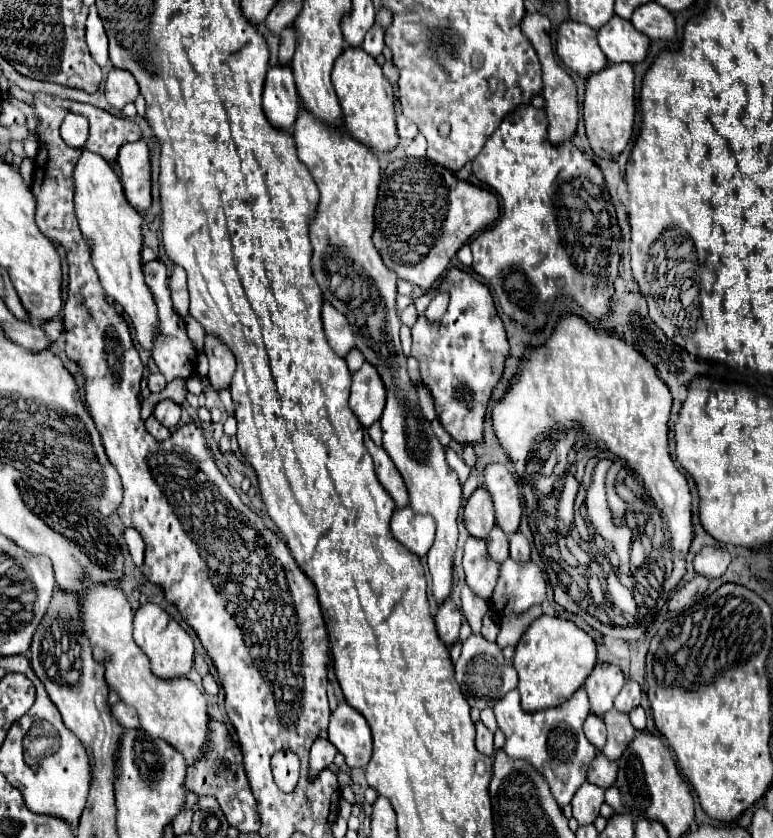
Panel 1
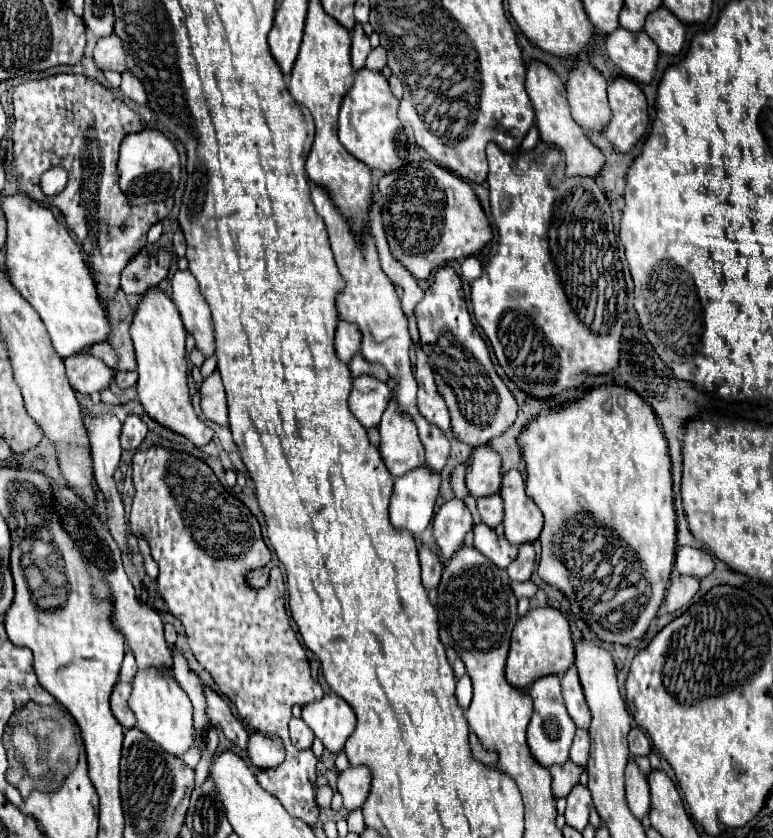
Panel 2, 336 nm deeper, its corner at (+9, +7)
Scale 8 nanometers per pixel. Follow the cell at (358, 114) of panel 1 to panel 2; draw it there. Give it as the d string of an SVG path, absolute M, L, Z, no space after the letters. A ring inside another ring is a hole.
M368 68L358 70L354 74L352 88L346 92L340 106L340 118L338 118L340 142L350 154L354 154L370 168L390 172L398 170L400 166L406 166L408 162L414 160L416 144L412 130L402 128L396 110L398 110L398 100L392 96L388 80L382 76L382 72L372 72Z

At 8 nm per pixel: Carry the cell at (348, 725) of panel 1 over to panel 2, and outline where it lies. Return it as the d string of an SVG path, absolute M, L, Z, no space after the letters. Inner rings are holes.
M326 694L320 702L302 708L302 720L322 740L326 750L338 754L356 728L356 714L340 696Z

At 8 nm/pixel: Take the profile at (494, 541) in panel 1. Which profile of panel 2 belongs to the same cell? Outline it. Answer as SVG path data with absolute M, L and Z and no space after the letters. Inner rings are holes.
M500 494L488 496L488 498L480 498L478 500L478 512L480 512L480 520L486 526L498 526L502 522L502 498Z

